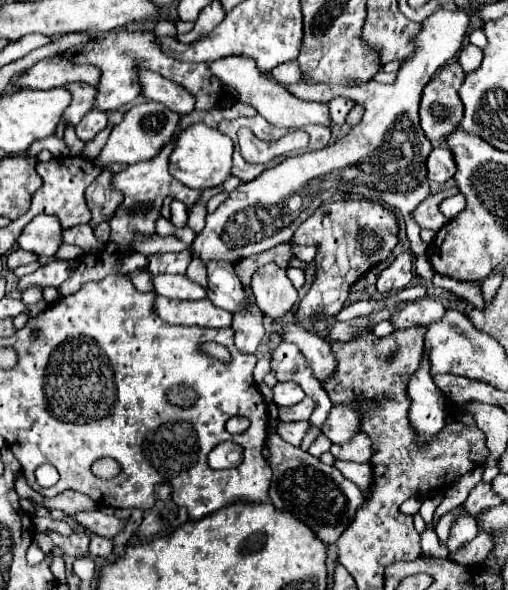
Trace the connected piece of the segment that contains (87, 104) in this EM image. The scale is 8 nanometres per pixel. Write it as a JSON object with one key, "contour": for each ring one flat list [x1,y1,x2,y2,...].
{"contour":[[71,83,67,89,71,91,73,101,63,117,65,121,71,121,71,125,77,125,95,107,95,87,87,83]]}

